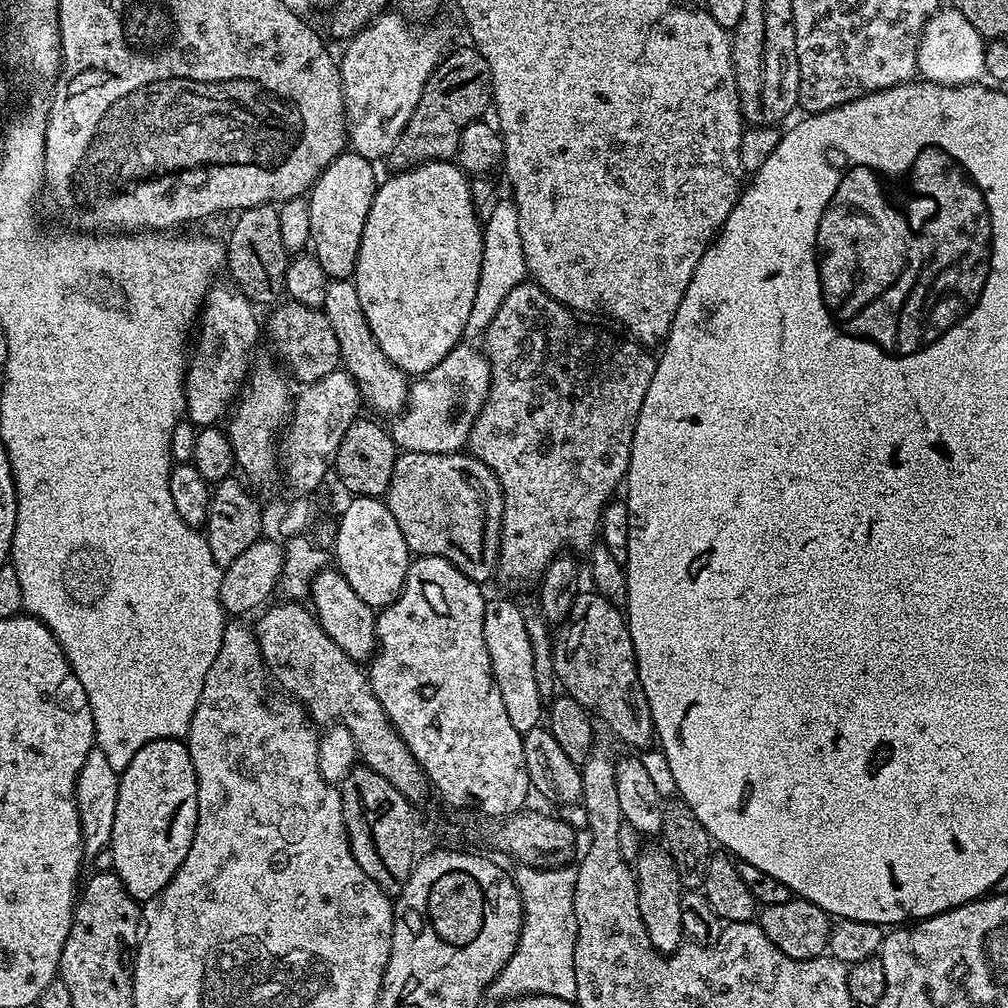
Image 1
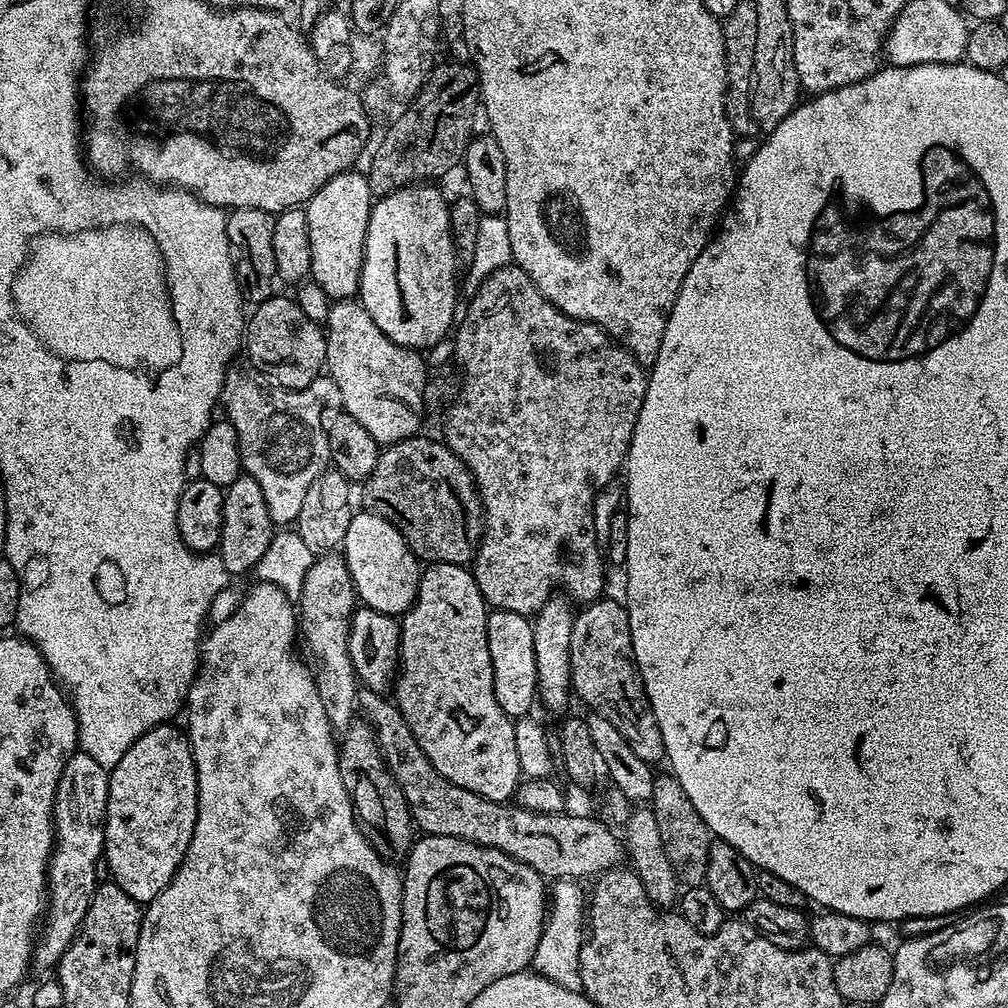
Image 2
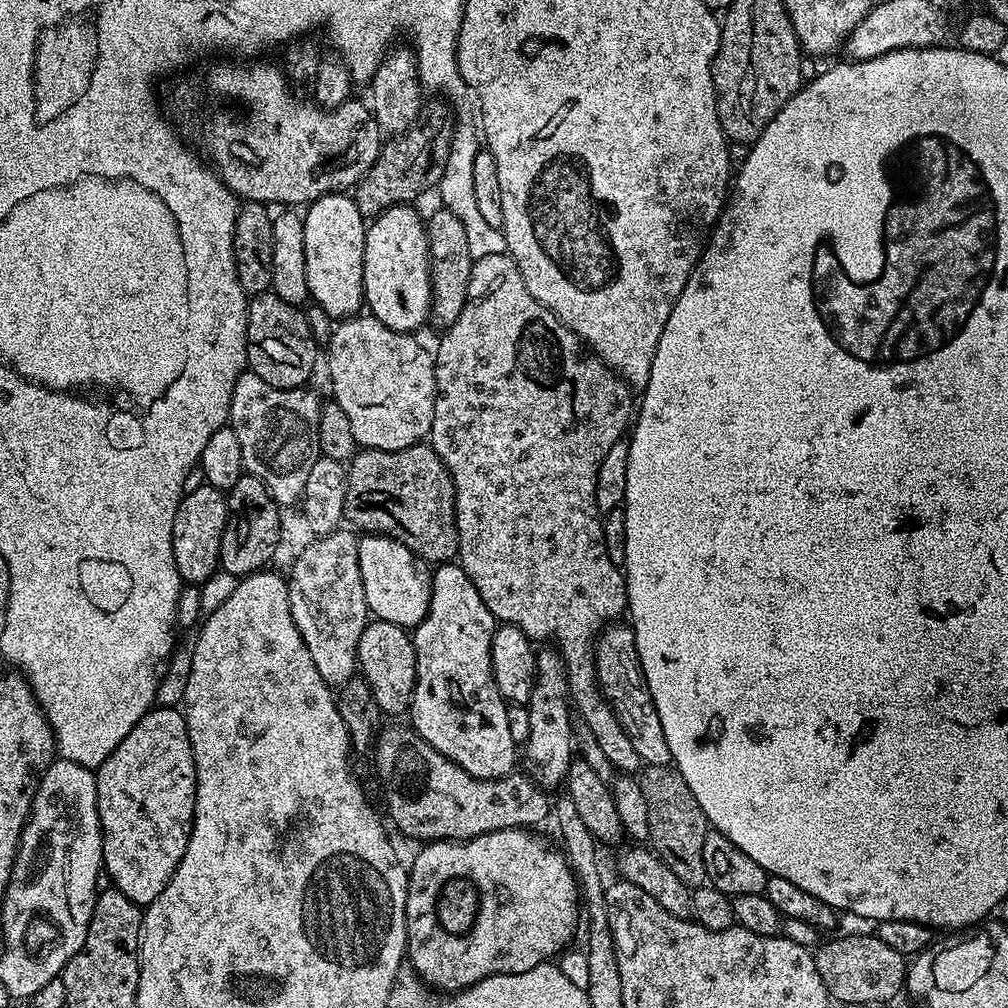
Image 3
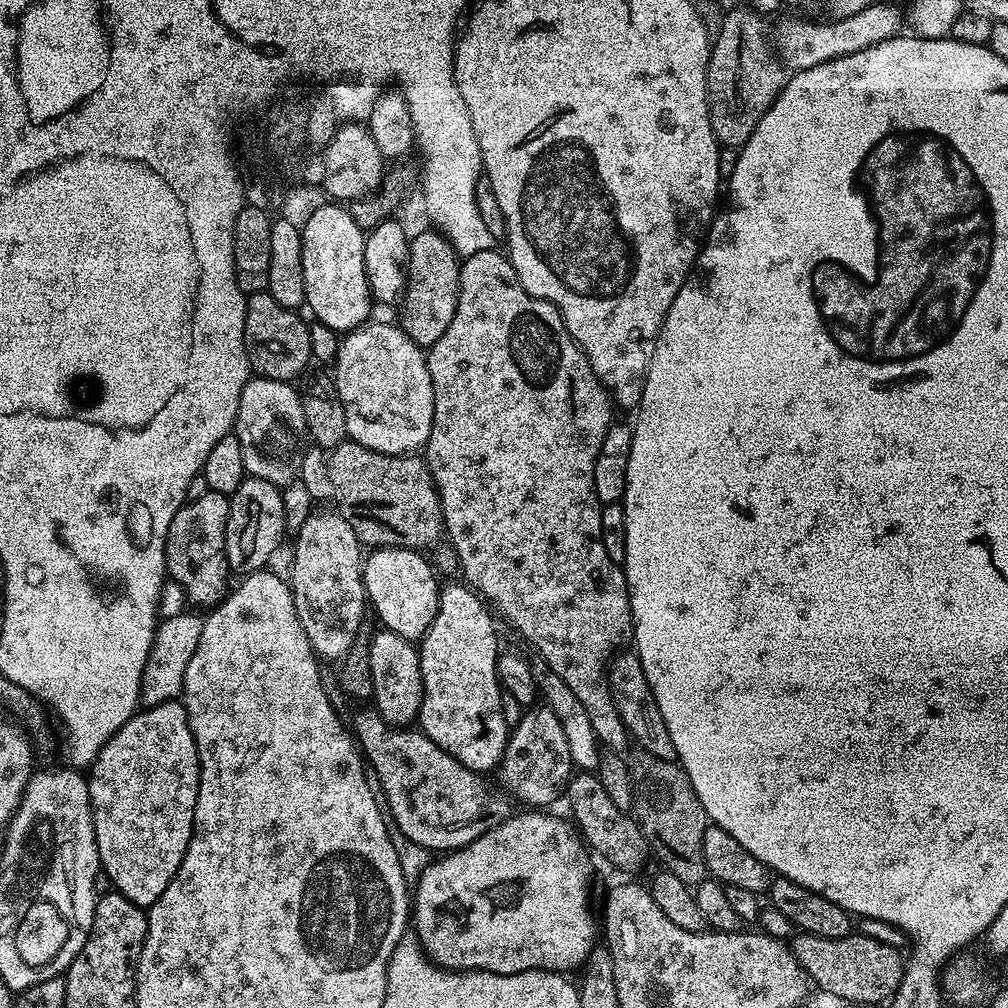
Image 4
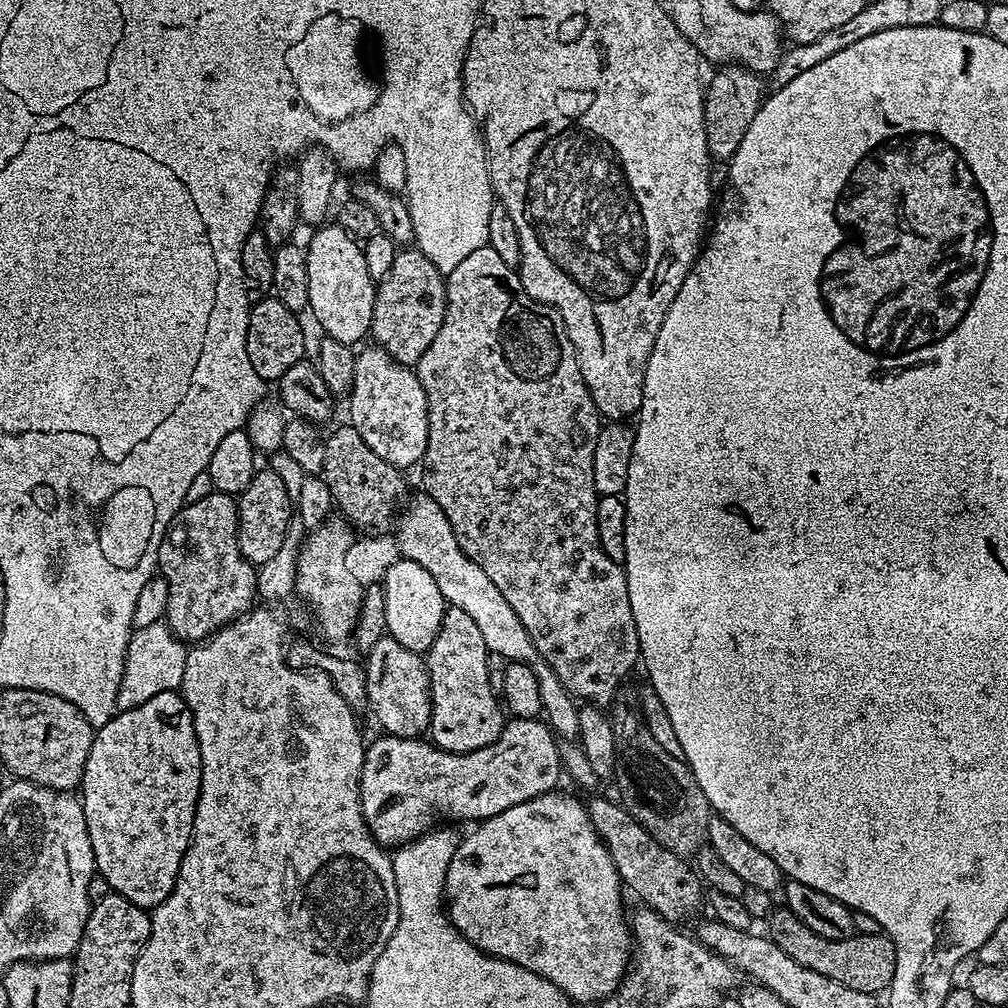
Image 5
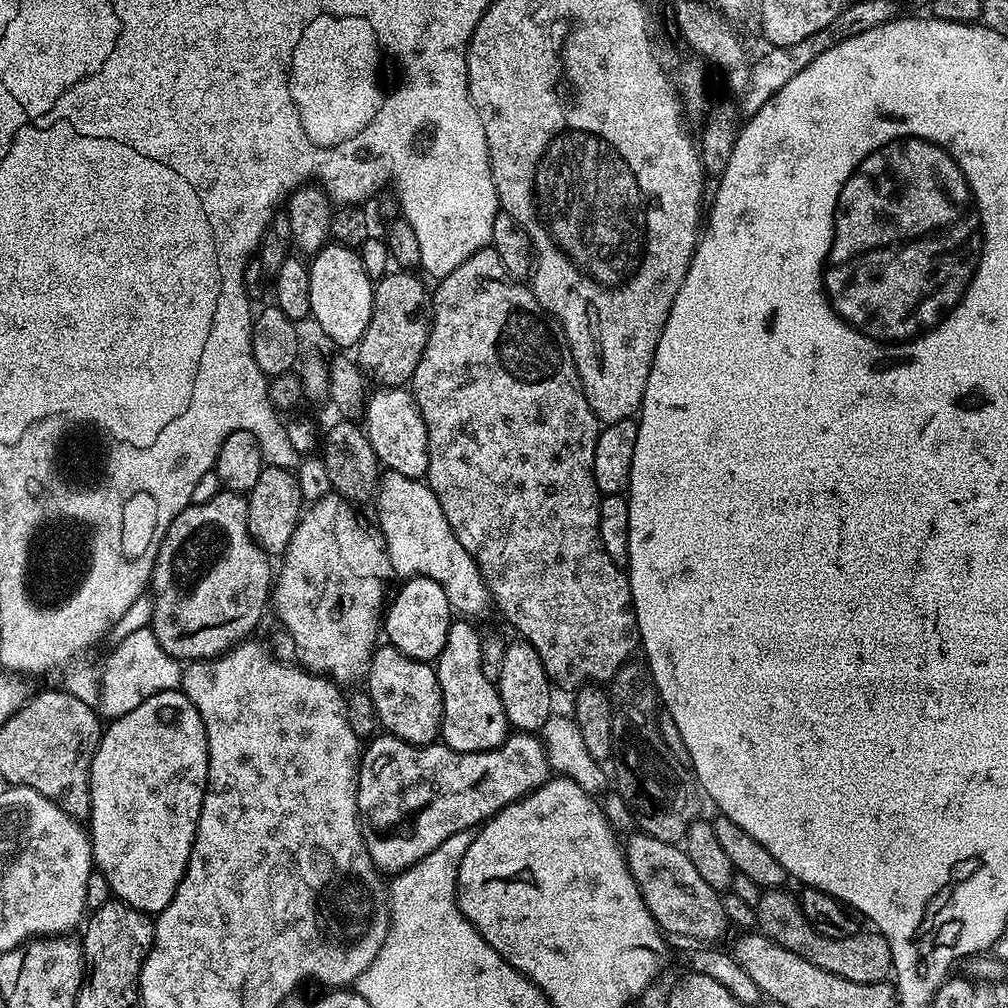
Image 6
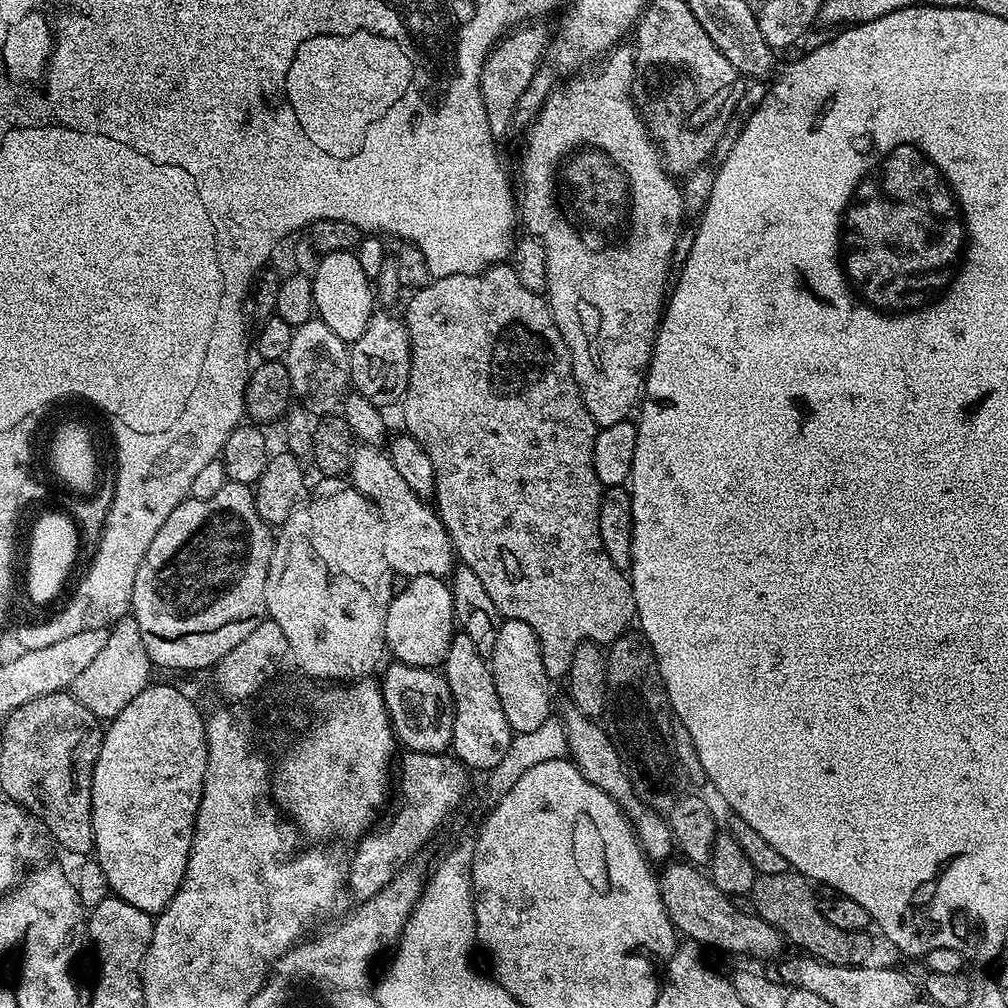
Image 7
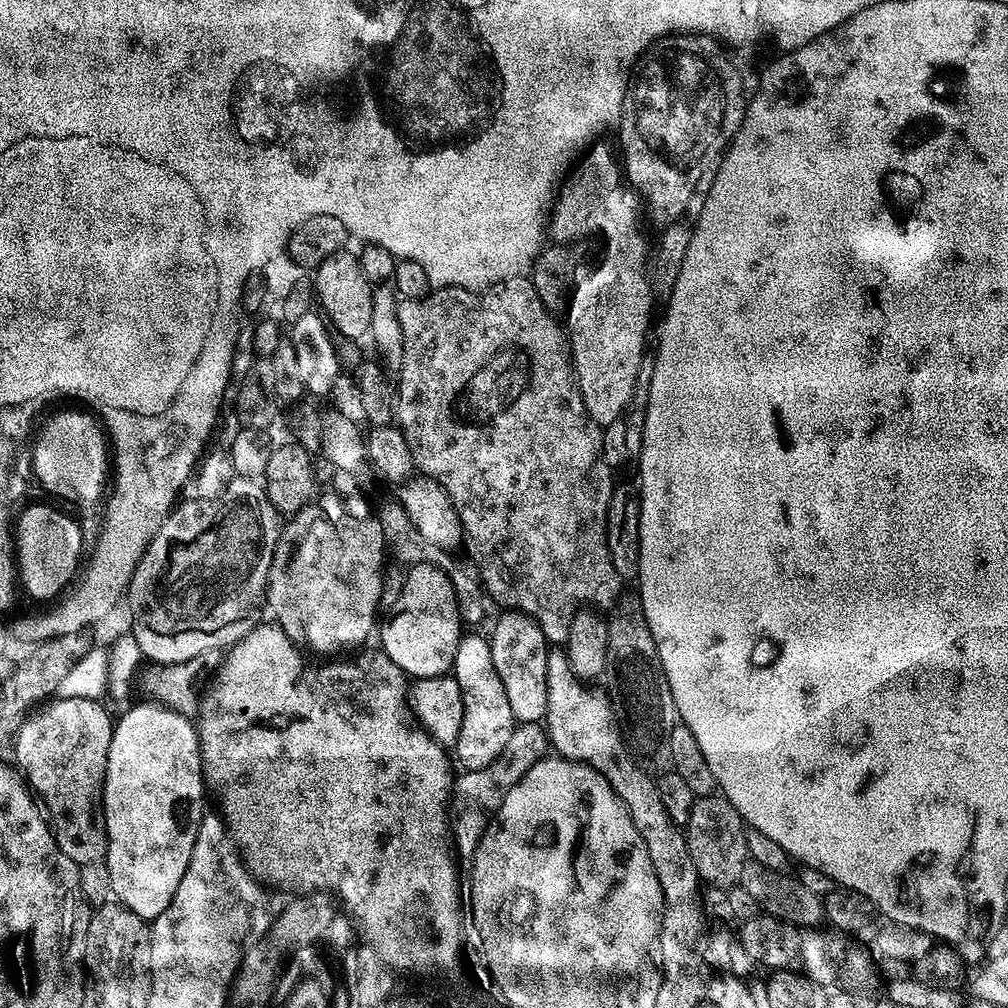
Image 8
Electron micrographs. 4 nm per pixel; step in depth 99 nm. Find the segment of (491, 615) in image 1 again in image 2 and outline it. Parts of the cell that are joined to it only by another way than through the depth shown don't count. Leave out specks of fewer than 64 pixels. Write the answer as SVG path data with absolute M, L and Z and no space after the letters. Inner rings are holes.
M501 608L489 611L486 622L486 642L490 650L492 677L494 678L494 698L498 698L498 706L508 717L527 716L538 700L536 679L538 666L534 658L534 630L532 620L522 614L514 614Z

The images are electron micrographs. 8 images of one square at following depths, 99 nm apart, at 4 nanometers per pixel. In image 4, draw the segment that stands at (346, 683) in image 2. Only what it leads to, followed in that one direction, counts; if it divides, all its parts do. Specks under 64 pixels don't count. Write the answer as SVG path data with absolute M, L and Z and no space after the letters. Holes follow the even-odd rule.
M331 507L313 510L302 522L302 526L294 534L296 549L290 552L290 587L298 618L302 622L302 630L306 630L306 638L310 638L310 646L317 657L333 662L339 661L350 650L361 624L365 621L366 593L364 590L364 573L362 571L362 545L350 522L339 511Z

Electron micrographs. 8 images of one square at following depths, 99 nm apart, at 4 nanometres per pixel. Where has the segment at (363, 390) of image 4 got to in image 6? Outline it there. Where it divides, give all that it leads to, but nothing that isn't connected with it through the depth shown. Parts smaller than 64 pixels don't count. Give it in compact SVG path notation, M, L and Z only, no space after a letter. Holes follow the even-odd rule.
M381 387L369 395L362 417L368 441L377 461L389 469L401 472L406 478L419 480L428 474L427 430L420 411L407 387Z

